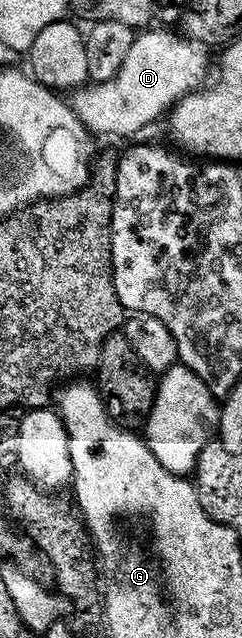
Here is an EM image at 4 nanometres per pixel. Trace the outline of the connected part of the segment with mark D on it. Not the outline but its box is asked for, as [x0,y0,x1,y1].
[72,29,212,136]

